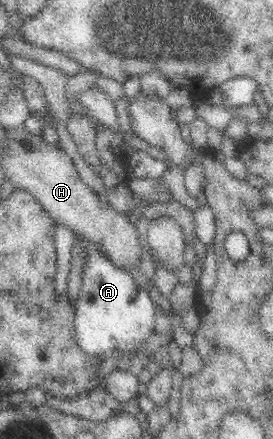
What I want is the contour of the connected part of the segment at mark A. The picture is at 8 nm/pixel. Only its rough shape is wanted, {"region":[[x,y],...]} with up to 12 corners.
{"region":[[91,242],[75,338],[103,359],[154,332],[155,303]]}

